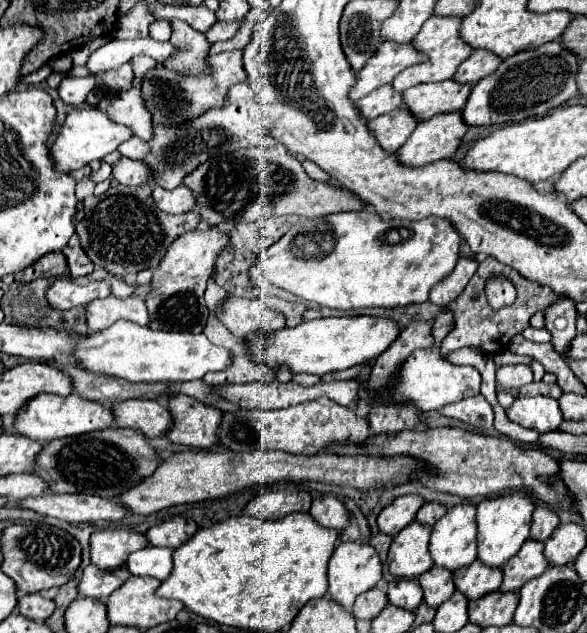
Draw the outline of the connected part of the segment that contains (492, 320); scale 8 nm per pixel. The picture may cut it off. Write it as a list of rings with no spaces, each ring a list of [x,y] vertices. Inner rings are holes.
[[[491,257],[483,259],[473,275],[473,279],[469,281],[469,285],[465,287],[463,295],[459,295],[451,305],[451,313],[453,313],[453,329],[449,331],[449,335],[443,339],[441,343],[441,355],[445,357],[451,351],[457,351],[461,347],[475,347],[483,353],[495,355],[501,349],[507,349],[507,343],[521,333],[525,327],[529,327],[529,319],[535,311],[543,311],[543,307],[549,307],[551,303],[555,303],[557,299],[561,299],[555,291],[551,291],[551,287],[547,285],[539,285],[539,283],[531,283],[529,279],[523,279],[515,269],[511,269],[509,265],[503,265]],[[495,277],[503,277],[507,281],[511,281],[517,289],[517,299],[513,305],[503,307],[503,309],[493,309],[487,303],[485,297],[485,285],[489,279]]]

